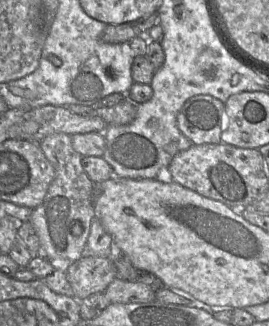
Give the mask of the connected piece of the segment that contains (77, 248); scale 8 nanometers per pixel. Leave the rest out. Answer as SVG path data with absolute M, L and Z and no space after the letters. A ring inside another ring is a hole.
M55 133L47 136L39 145L55 169L55 177L49 186L43 202L33 209L29 221L39 237L41 248L54 267L69 265L80 259L87 252L87 238L95 216L93 207L95 184L88 177L82 166L82 155L74 150L71 136ZM75 222L83 226L83 233L73 235L71 227Z

